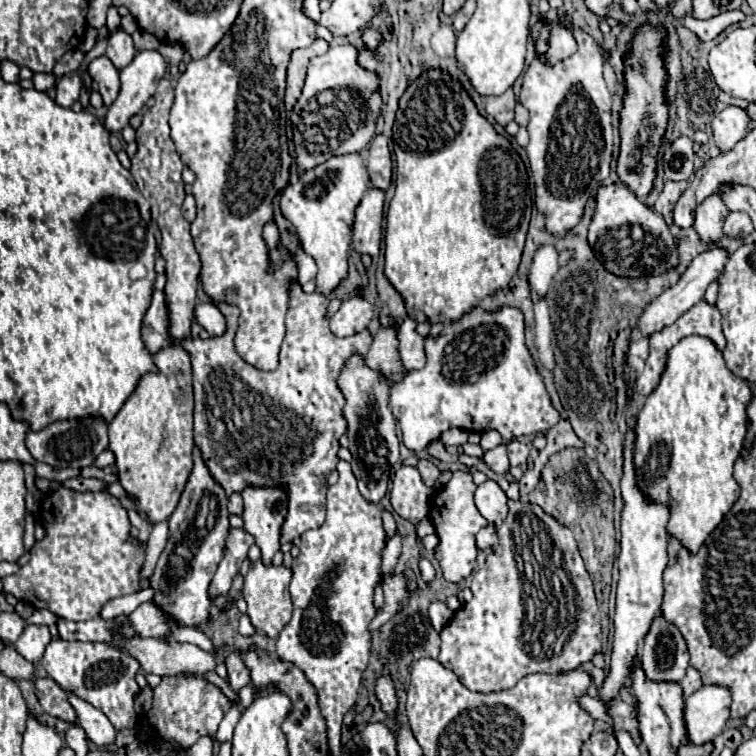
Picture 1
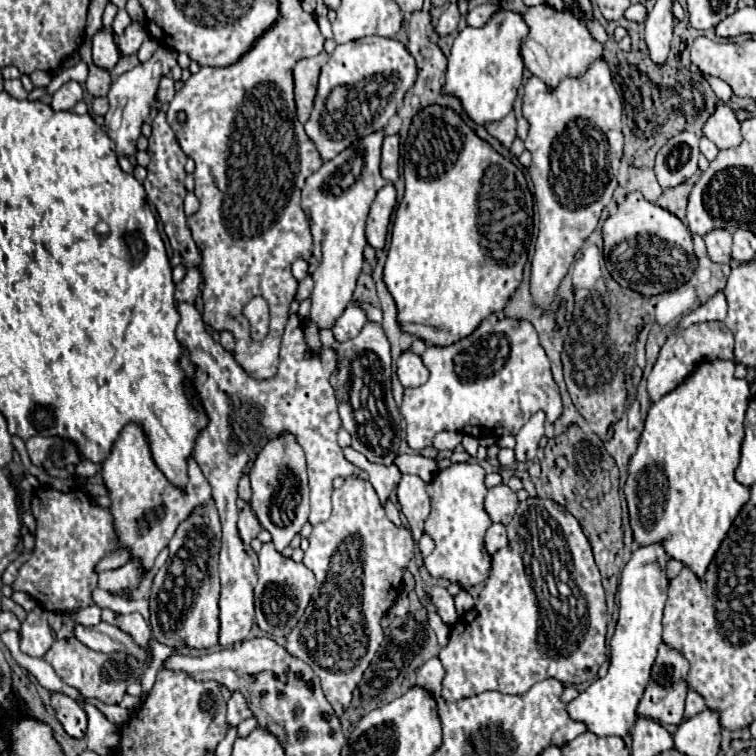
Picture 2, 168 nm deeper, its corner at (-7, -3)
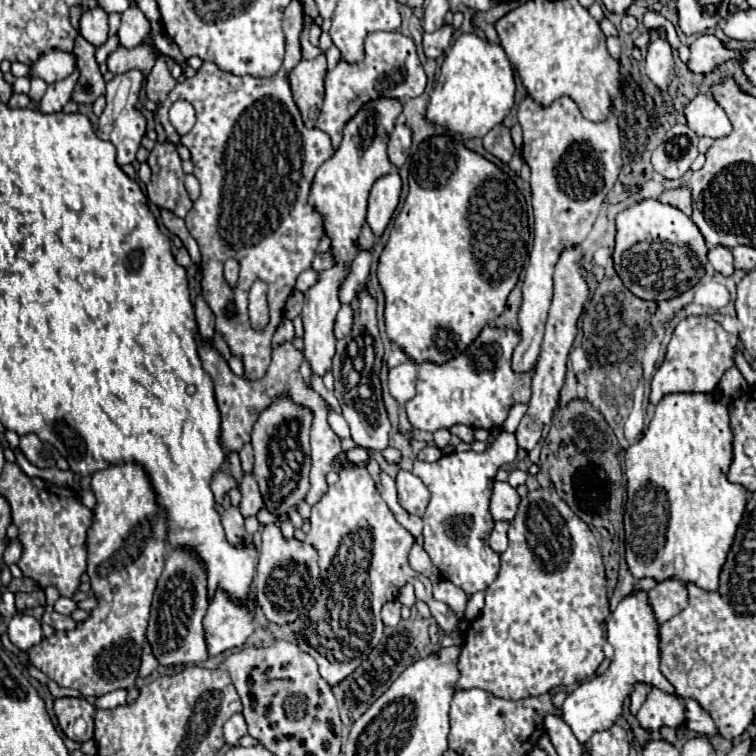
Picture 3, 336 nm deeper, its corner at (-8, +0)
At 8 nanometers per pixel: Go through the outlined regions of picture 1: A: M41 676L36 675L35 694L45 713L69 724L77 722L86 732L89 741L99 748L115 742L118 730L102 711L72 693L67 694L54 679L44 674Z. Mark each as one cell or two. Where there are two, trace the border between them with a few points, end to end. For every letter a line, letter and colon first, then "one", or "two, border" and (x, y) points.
A: two, border (68, 694), (67, 697), (75, 711), (77, 721)

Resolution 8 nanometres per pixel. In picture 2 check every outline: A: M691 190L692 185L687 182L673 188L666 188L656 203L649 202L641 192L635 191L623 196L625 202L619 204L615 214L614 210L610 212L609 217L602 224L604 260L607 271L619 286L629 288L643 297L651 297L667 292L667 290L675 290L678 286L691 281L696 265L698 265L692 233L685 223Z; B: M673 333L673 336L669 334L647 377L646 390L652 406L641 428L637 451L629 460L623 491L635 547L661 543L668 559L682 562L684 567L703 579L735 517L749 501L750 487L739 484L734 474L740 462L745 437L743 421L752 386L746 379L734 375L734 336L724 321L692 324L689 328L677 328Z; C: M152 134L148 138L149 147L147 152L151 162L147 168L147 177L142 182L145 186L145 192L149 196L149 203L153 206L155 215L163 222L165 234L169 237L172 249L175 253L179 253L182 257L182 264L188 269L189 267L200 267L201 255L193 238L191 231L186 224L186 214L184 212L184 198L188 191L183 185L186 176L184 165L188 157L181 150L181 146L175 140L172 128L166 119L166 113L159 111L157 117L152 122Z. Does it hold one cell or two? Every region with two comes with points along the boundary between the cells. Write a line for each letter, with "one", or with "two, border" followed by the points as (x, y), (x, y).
A: two, border (656, 204), (674, 213), (684, 222)
B: two, border (734, 362), (724, 359), (702, 362), (682, 382), (652, 403)
C: one

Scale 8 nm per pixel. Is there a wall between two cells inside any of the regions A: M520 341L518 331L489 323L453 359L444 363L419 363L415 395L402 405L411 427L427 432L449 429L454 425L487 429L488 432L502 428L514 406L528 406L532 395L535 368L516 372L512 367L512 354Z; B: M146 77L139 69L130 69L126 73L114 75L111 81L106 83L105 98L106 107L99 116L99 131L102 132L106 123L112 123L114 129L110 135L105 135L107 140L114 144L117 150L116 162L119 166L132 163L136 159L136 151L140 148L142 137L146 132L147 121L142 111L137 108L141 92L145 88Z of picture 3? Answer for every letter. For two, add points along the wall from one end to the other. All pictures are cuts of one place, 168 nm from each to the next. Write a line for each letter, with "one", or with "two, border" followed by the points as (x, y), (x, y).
A: one
B: one

